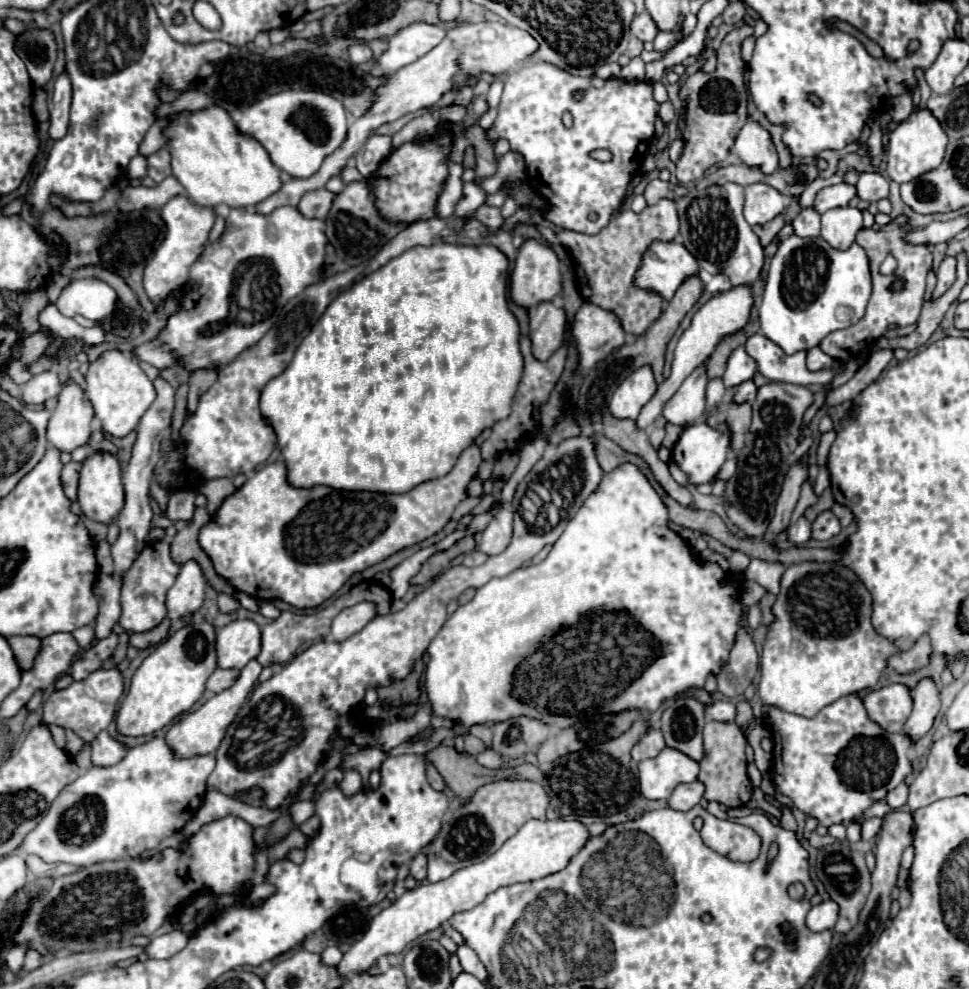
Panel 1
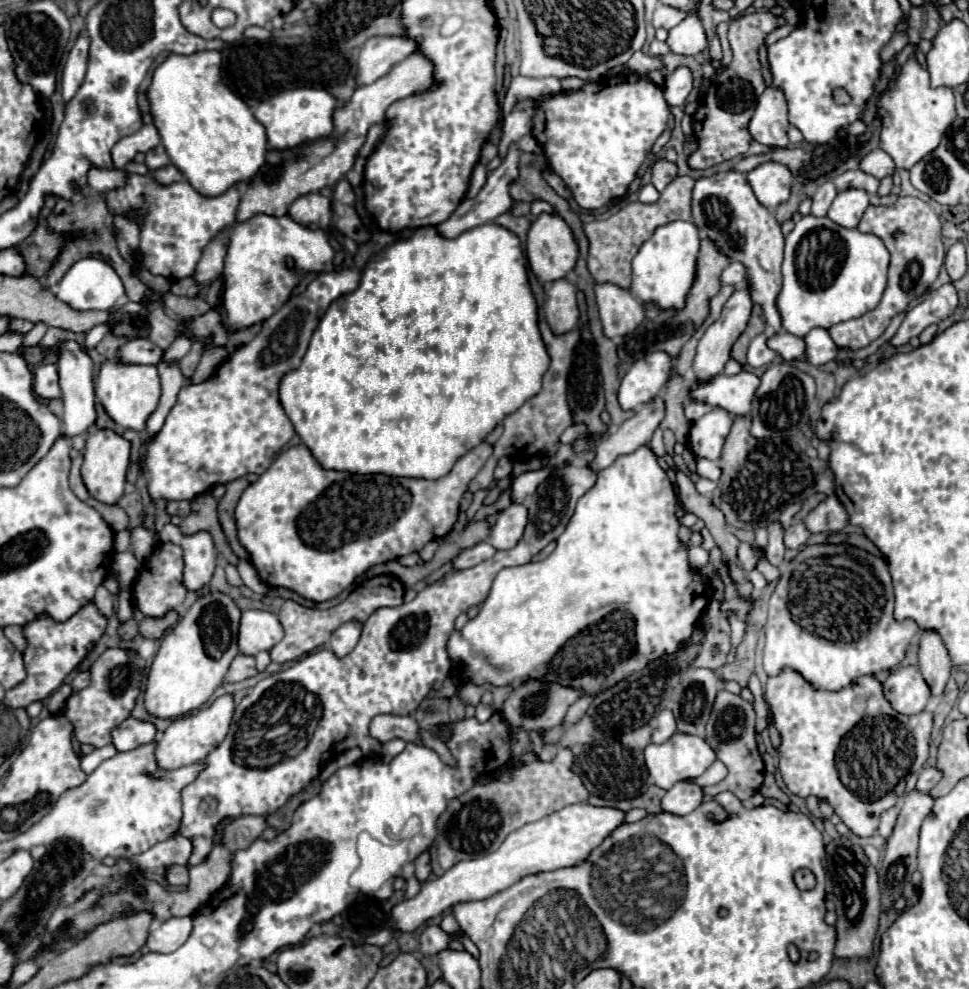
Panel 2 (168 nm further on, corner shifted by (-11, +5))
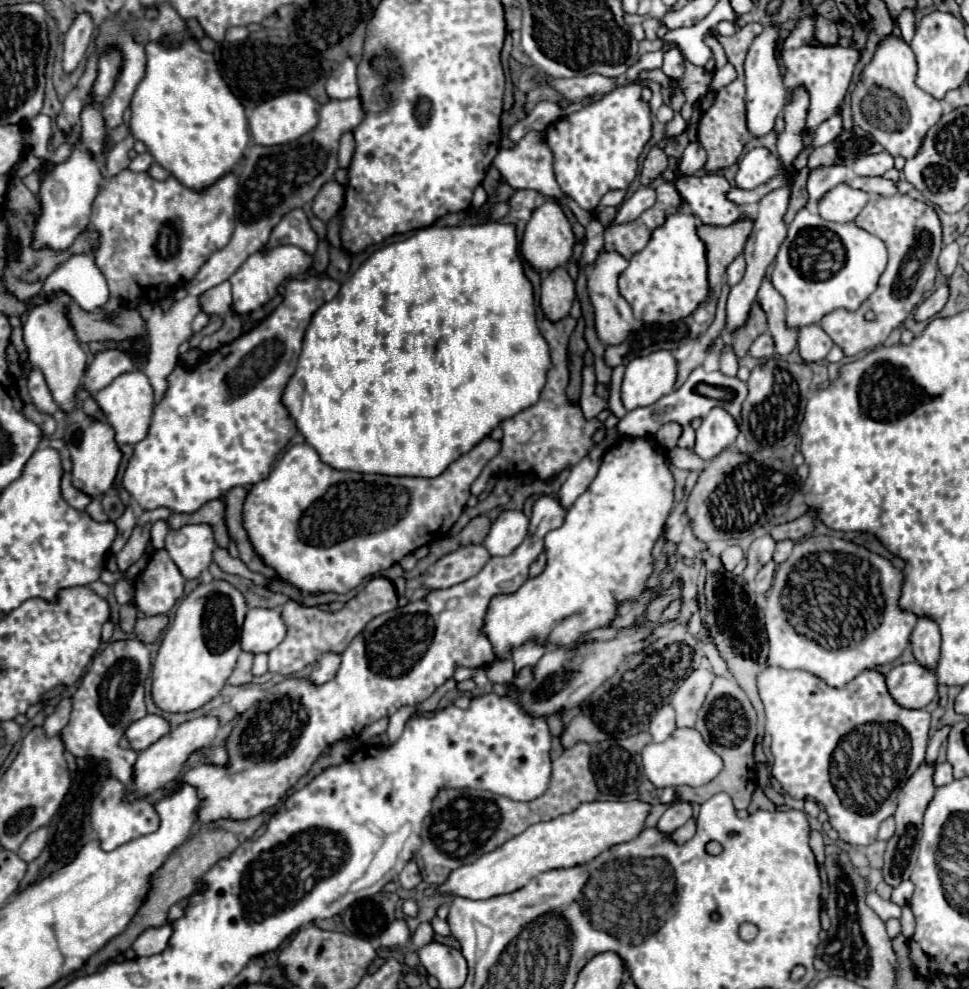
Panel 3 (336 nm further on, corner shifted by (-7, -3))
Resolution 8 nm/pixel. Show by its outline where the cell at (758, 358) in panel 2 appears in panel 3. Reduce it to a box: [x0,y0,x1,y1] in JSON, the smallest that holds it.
[749,332,775,358]

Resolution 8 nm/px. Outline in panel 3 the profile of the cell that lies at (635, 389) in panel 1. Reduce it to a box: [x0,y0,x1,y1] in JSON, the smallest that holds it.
[621,350,677,410]

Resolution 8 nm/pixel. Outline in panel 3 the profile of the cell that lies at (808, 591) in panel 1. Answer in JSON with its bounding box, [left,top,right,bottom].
[765,536,917,688]

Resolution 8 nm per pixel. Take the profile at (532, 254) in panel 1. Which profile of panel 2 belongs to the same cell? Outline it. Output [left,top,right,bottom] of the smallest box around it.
[527,214,577,284]

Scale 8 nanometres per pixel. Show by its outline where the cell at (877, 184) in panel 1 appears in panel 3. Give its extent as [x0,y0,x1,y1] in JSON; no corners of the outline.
[853,152,893,176]

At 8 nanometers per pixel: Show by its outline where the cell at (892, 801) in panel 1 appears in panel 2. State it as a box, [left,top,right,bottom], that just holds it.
[915,768,941,792]

